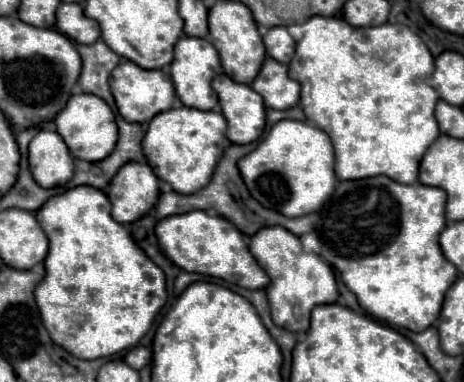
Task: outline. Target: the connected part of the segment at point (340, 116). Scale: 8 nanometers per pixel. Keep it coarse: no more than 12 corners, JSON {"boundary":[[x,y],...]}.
{"boundary":[[312,16],[290,62],[336,176],[416,184],[440,136],[408,26]]}

